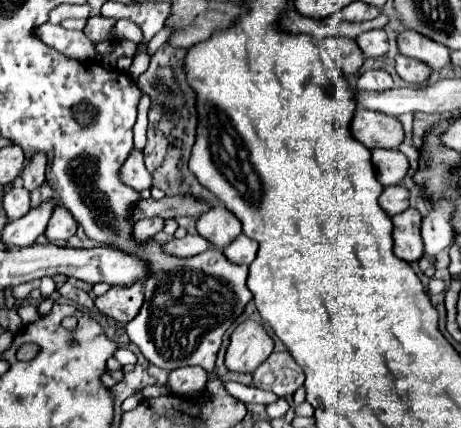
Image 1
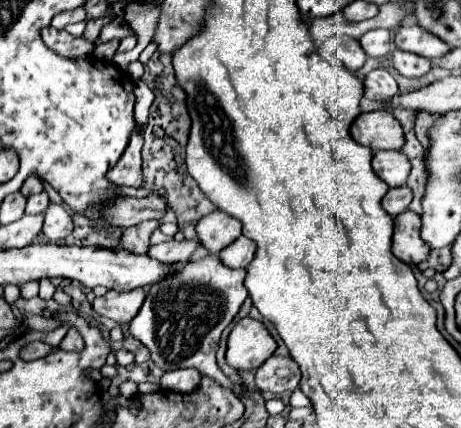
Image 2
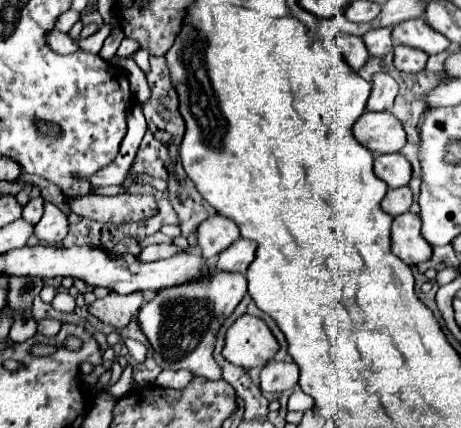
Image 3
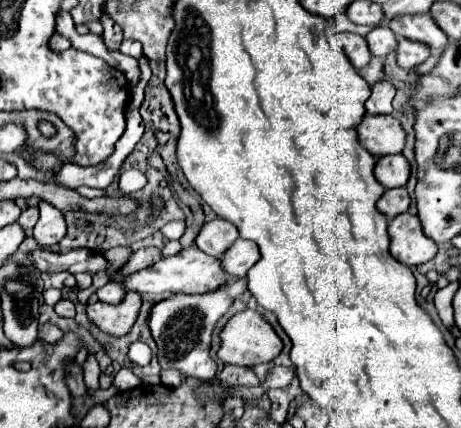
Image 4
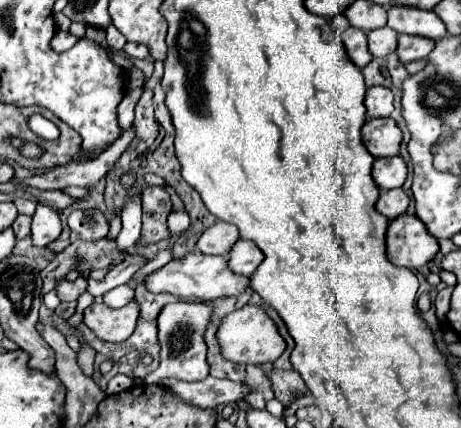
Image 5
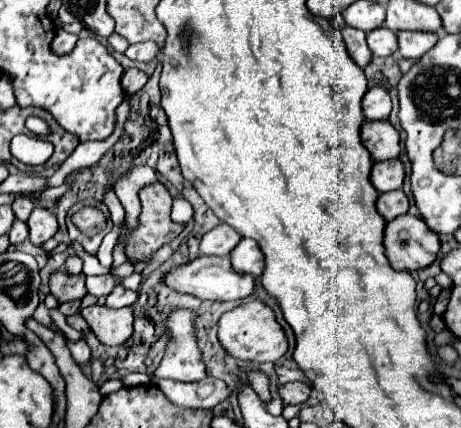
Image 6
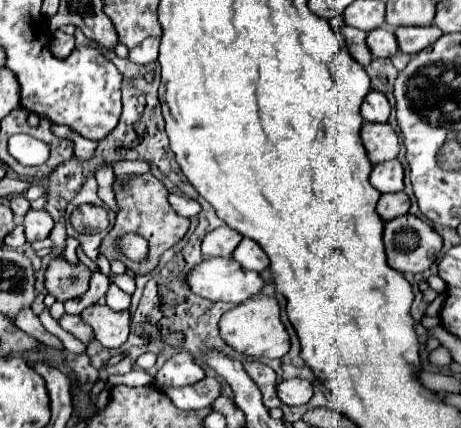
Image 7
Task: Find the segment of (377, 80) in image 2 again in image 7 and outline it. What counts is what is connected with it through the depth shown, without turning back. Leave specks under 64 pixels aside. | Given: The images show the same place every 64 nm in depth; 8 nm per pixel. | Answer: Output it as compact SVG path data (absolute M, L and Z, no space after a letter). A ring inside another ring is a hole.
M368 92L362 104L362 118L366 122L388 122L390 116L390 104L382 92Z

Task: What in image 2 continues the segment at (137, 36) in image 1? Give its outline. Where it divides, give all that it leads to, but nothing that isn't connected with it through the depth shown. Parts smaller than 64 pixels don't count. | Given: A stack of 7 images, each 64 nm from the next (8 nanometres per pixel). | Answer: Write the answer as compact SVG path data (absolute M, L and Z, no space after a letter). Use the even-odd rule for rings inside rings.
M115 17L111 23L103 27L96 44L108 42L113 39L118 39L121 41L131 35L135 35L135 33L126 21L122 18L118 18L117 20L117 17Z

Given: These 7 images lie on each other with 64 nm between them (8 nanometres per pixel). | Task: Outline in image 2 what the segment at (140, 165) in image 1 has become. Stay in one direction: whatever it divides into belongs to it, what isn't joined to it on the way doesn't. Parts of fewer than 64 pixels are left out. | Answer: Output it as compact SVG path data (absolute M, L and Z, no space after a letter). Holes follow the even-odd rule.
M134 126L130 142L124 150L124 154L120 156L120 162L108 170L106 178L112 184L126 184L126 186L134 186L140 188L142 186L142 172L140 172L140 150L142 150L142 130L140 126Z

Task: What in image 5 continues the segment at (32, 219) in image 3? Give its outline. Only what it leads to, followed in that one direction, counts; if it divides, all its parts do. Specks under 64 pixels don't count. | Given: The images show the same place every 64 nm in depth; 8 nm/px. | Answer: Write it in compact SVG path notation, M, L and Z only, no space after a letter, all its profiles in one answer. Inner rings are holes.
M18 216L16 220L14 220L14 224L12 224L12 230L14 230L14 234L16 234L16 240L22 240L22 238L26 238L28 234L30 234L30 218L28 216Z

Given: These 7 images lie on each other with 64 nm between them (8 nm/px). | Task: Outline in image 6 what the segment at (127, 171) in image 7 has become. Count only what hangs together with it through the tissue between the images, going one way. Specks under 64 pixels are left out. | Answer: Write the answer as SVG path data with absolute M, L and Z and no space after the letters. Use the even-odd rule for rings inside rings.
M132 166L114 184L114 192L126 210L126 224L128 226L132 226L132 228L138 226L138 214L140 214L138 190L148 184L154 184L156 180L158 180L156 172L150 166Z

